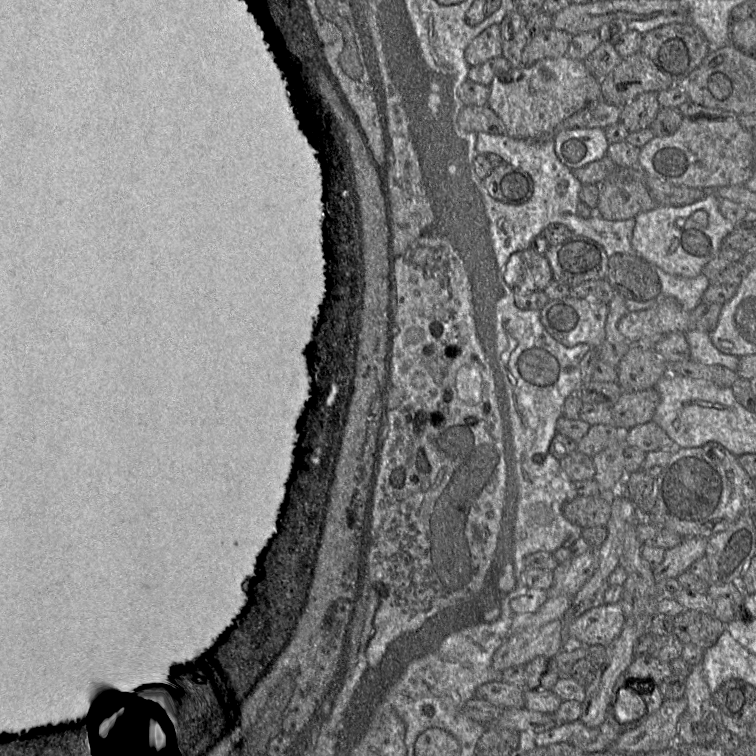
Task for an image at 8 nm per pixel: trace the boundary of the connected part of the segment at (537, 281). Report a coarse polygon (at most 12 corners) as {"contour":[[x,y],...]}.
{"contour":[[531,247],[513,253],[505,269],[515,294],[543,291],[549,261]]}

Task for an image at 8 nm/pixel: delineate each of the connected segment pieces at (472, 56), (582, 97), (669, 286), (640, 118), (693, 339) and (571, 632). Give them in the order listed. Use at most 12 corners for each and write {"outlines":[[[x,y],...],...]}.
{"outlines":[[[500,25],[483,30],[467,46],[468,65],[502,55]],[[568,55],[495,76],[487,105],[505,134],[554,139],[601,98]],[[656,266],[662,295],[692,312],[710,286],[703,274],[671,275]],[[643,93],[621,107],[629,133],[650,128],[660,109],[657,93]],[[685,333],[690,358],[736,371],[739,357],[720,352],[710,333]],[[620,603],[603,604],[568,628],[585,647],[607,646],[624,624]]]}

